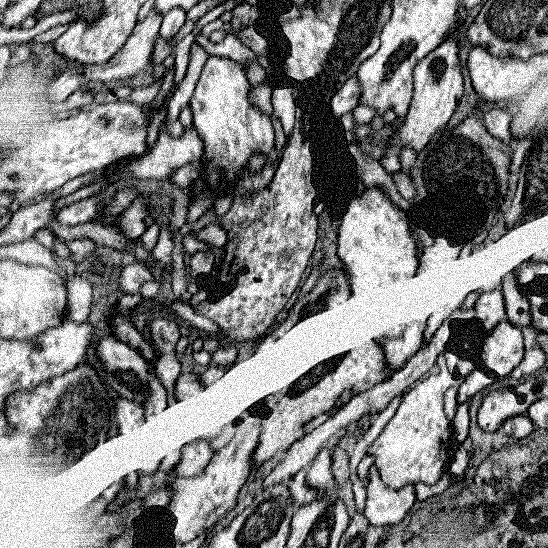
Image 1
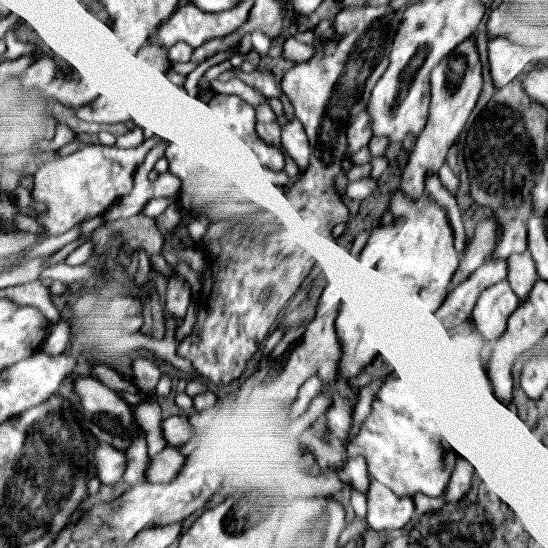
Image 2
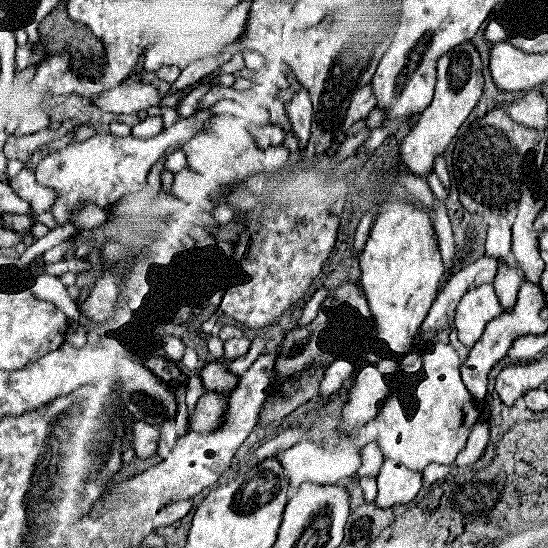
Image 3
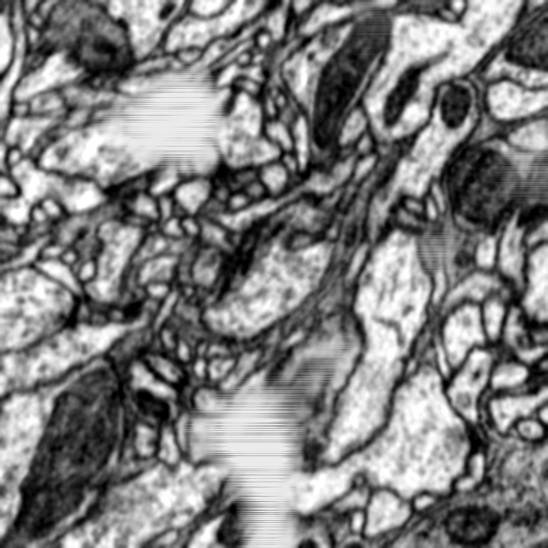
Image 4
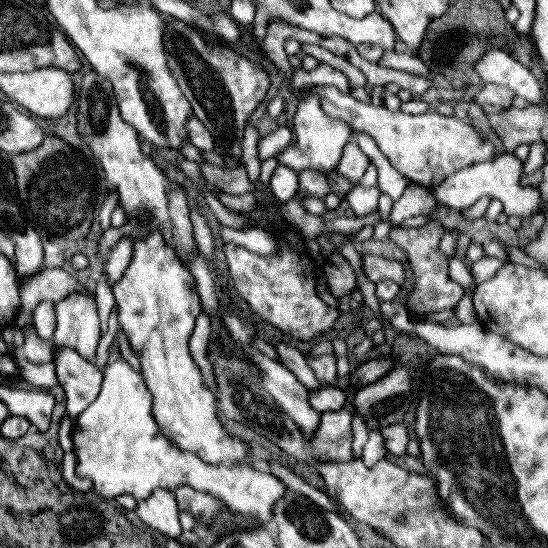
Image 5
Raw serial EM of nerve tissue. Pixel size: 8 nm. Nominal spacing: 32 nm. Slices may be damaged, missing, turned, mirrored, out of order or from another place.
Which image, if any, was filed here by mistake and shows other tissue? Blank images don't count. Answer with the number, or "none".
none

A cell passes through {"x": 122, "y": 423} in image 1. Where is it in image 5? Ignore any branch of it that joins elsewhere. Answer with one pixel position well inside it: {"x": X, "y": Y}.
{"x": 395, "y": 438}

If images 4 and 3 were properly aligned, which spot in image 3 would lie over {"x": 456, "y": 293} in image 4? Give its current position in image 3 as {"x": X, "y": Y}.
{"x": 468, "y": 273}

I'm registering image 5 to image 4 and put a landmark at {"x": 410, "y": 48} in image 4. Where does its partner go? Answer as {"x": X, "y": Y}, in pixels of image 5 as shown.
{"x": 139, "y": 45}

